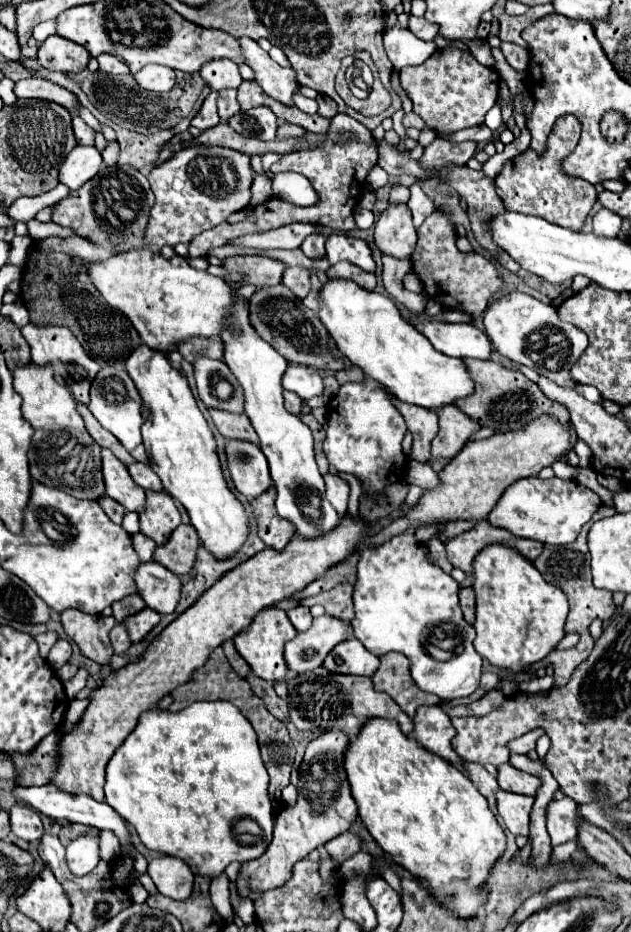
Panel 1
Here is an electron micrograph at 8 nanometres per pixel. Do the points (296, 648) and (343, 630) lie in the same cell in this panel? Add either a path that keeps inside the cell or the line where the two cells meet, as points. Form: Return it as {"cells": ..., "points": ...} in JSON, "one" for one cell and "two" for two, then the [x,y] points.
{"cells":"one","points":[[319,638]]}

